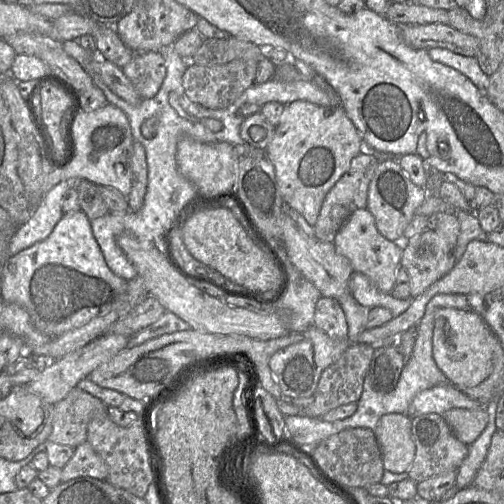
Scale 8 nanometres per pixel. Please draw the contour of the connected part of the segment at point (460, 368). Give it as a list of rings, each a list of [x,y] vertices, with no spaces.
[[[439,308],[434,314],[433,358],[438,368],[456,388],[471,388],[483,382],[493,370],[497,336],[473,310]]]

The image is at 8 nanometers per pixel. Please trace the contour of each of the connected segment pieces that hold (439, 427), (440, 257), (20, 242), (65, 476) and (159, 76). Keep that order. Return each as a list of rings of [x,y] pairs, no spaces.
[[[429,413],[412,418],[411,433],[416,451],[407,473],[409,478],[415,482],[423,481],[446,471],[458,470],[468,455],[468,446],[456,438],[442,415]]]
[[[426,229],[405,245],[400,266],[410,277],[410,298],[414,299],[447,272],[449,245],[434,229]]]
[[[67,180],[52,187],[41,203],[31,213],[29,219],[17,228],[9,241],[11,256],[46,239],[62,218],[61,202],[63,195],[69,189]]]
[[[85,441],[74,449],[73,456],[61,470],[61,483],[78,477],[92,477],[106,480],[108,475],[106,464]]]
[[[159,51],[135,53],[132,60],[121,68],[142,99],[154,97],[160,90],[166,76],[166,61]]]

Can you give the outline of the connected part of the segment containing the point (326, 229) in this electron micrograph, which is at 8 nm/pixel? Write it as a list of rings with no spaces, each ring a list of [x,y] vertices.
[[[360,152],[352,159],[348,170],[339,178],[323,200],[317,222],[313,226],[315,238],[322,242],[333,243],[337,232],[348,217],[355,210],[366,208],[369,184],[378,164],[379,161],[375,156],[364,152]]]

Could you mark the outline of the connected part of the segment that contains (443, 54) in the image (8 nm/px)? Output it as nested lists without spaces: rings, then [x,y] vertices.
[[[431,48],[428,53],[433,61],[454,68],[469,78],[480,91],[486,91],[490,77],[482,71],[476,57],[462,56],[444,48]]]

